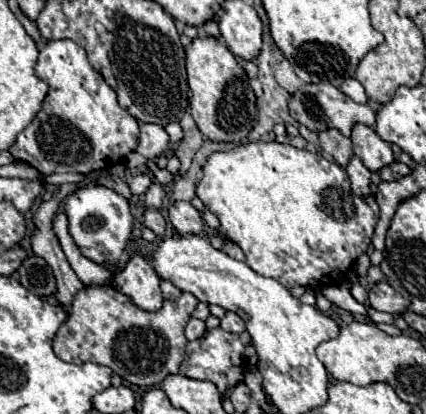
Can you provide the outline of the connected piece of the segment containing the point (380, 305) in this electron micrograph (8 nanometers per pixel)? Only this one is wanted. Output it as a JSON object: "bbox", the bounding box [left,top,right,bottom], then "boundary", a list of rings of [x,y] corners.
{"bbox":[368,281,408,315],"boundary":[[[386,281],[376,283],[370,291],[368,291],[368,301],[376,311],[388,311],[392,315],[396,313],[404,313],[408,309],[408,301],[396,293]]]}

